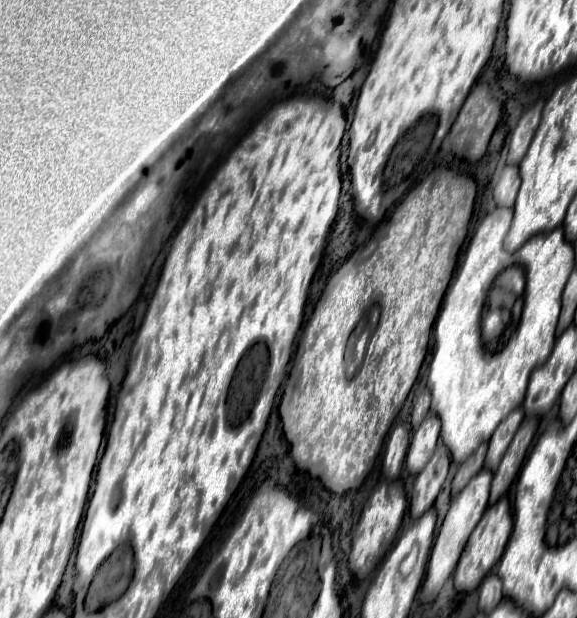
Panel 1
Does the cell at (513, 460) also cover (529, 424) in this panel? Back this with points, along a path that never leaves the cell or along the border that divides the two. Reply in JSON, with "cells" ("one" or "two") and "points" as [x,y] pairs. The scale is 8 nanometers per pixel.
{"cells":"one","points":[[522,444]]}

